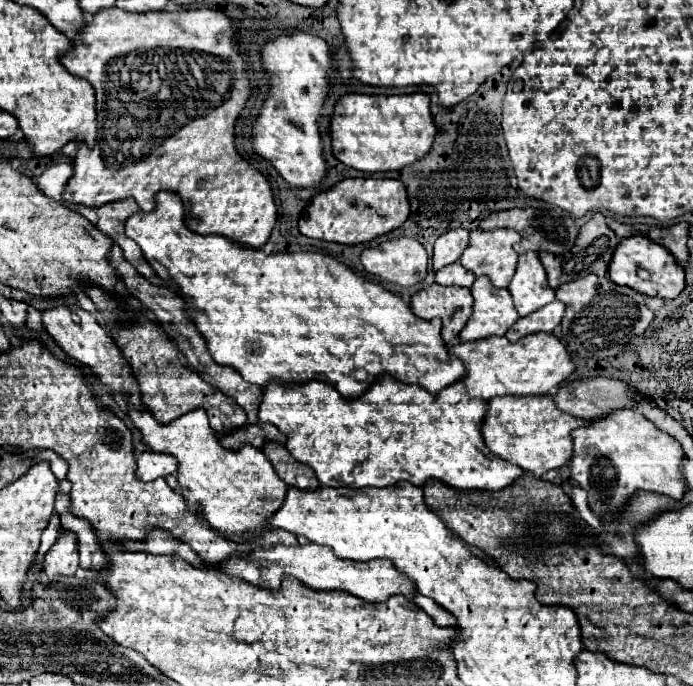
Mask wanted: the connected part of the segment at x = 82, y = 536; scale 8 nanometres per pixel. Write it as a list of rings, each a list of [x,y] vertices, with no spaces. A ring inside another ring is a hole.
[[[58,494],[56,500],[56,512],[62,520],[64,530],[76,530],[78,532],[78,542],[80,542],[80,566],[90,572],[100,572],[104,570],[108,562],[108,554],[102,550],[98,544],[98,536],[94,526],[90,526],[90,520],[78,518],[76,514],[70,514],[70,498],[64,494]]]

